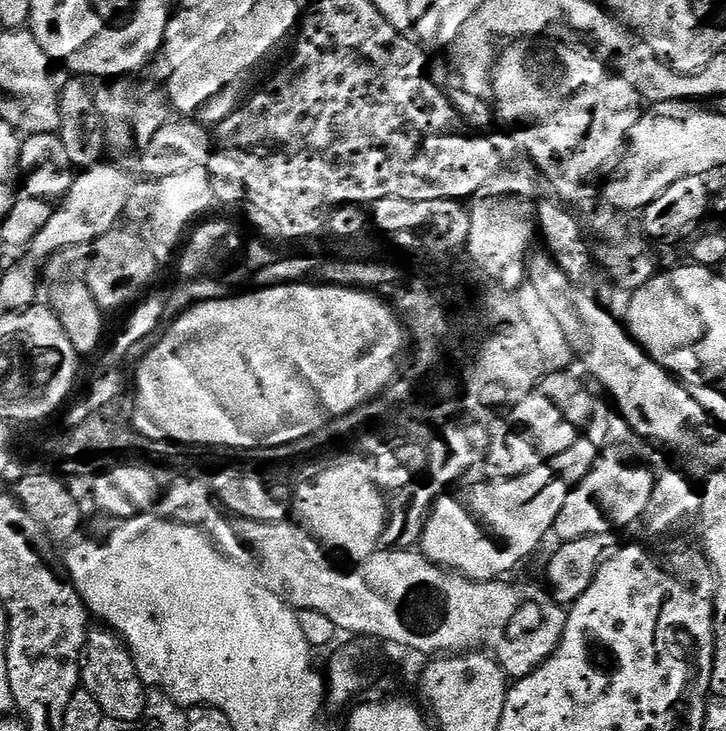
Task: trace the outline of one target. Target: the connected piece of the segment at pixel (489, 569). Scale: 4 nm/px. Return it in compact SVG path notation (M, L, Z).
M597 407L595 409L595 411L593 411L593 413L592 413L591 420L589 420L587 425L586 425L586 431L582 435L580 435L580 437L578 437L578 439L574 442L574 446L570 446L570 450L562 450L562 454L558 454L554 458L550 458L550 462L546 462L542 466L538 466L534 470L530 470L529 472L527 472L526 474L522 474L518 478L510 478L509 480L493 480L491 478L488 478L488 479L485 479L485 481L486 481L485 484L472 484L472 485L469 486L469 488L461 487L459 490L456 490L456 491L461 490L461 492L456 492L456 493L453 494L453 496L444 496L444 494L437 495L437 498L435 500L435 504L434 504L434 506L432 508L432 513L430 513L430 515L429 515L429 520L426 522L424 533L422 533L421 538L419 540L419 543L418 543L419 547L423 551L423 554L424 554L425 558L427 558L428 560L433 560L433 562L435 564L442 564L442 565L444 565L444 567L452 569L453 572L461 572L462 575L469 576L471 580L495 580L497 578L507 577L509 575L507 572L514 571L515 568L518 567L519 564L522 563L523 560L527 558L527 556L534 555L535 552L536 552L536 547L538 547L539 544L543 542L544 535L546 535L547 532L548 532L548 535L549 535L549 533L551 533L553 531L553 529L555 529L556 519L558 518L558 514L562 514L562 506L563 506L563 504L566 503L566 498L570 498L570 490L574 490L578 486L578 482L582 482L582 478L586 478L586 474L591 470L591 468L594 466L594 462L602 454L602 449L603 448L600 448L600 447L602 447L603 444L607 442L608 435L610 435L611 432L612 432L612 416L613 416L613 413L611 411L609 411L609 412L610 413L608 413L607 410L604 409L604 408Z

